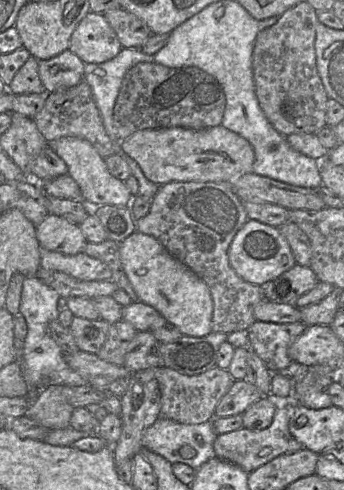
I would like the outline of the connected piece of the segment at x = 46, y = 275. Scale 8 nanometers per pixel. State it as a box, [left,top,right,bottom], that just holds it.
[36,267,118,299]

